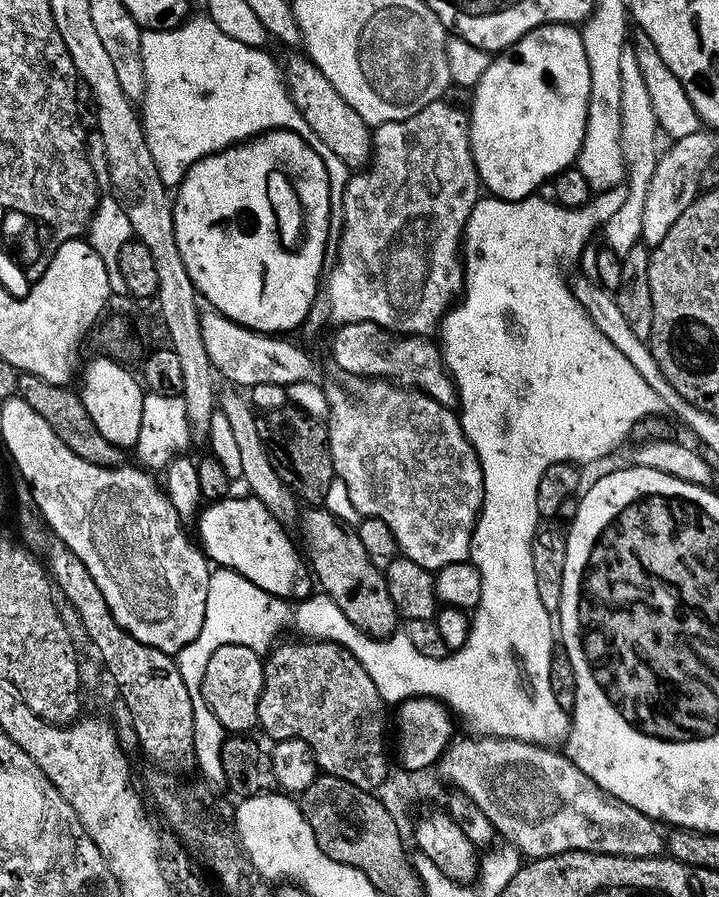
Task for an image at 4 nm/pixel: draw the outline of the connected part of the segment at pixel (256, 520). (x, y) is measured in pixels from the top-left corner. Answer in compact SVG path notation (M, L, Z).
M255 498L232 499L217 500L211 505L212 528L200 532L199 543L204 555L209 561L236 571L274 596L290 597L296 584L303 582L304 572L306 576L305 561L302 556L300 561L295 546L280 529L283 528L281 521L264 507L264 503Z

